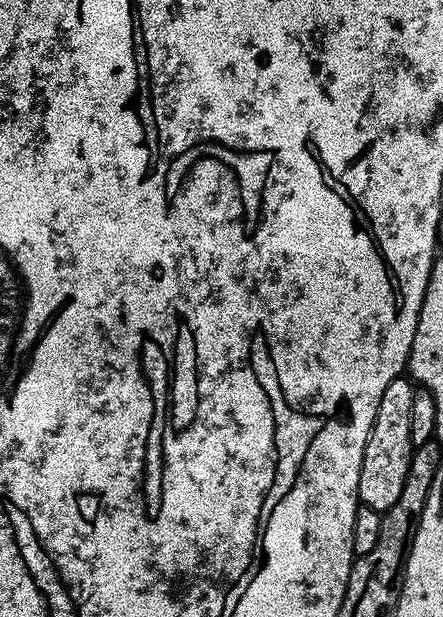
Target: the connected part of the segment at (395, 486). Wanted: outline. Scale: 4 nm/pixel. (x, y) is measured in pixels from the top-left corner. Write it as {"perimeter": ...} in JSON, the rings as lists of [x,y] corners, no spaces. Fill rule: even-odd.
{"perimeter":[[[406,376],[393,379],[393,383],[385,387],[385,395],[381,395],[381,403],[377,407],[377,419],[365,443],[359,480],[359,500],[362,504],[373,507],[373,511],[379,514],[393,507],[393,503],[397,503],[401,496],[401,487],[405,487],[405,475],[409,471],[413,452],[409,435],[409,410],[413,408],[415,390],[416,386]]]}

